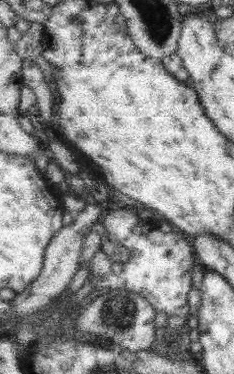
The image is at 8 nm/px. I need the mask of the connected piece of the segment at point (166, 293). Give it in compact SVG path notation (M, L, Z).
M118 210L110 212L103 219L104 227L110 235L110 239L119 241L131 254L128 262L112 261L108 253L104 253L102 246L98 253L91 260L93 274L97 280L96 290L108 289L119 290L129 289L146 296L146 299L153 303L157 311L164 311L169 315L168 326L176 333L181 333L182 327L188 323L190 317L190 291L192 285L192 267L196 265L197 254L194 242L179 230L165 233L158 228L155 218L149 217L137 210Z

